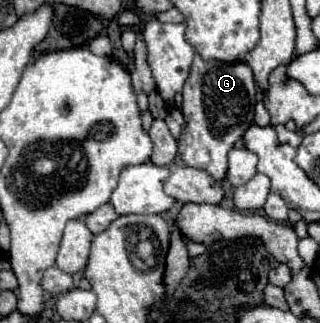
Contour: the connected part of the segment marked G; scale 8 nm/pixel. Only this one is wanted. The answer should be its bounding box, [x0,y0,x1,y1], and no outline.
[178,53,256,181]

